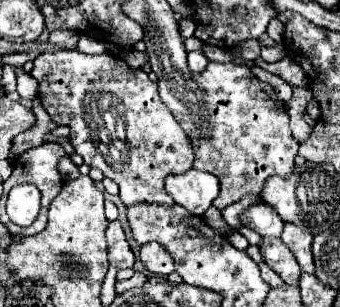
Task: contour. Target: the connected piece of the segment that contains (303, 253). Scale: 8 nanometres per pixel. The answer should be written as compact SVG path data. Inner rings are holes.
M284 222L284 230L282 230L282 240L284 244L292 250L292 254L296 256L300 268L308 274L314 274L314 258L312 258L312 234L304 232L302 228Z

